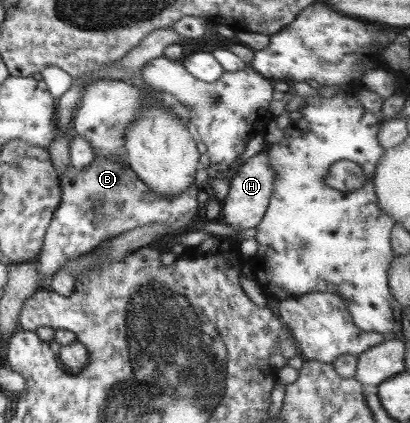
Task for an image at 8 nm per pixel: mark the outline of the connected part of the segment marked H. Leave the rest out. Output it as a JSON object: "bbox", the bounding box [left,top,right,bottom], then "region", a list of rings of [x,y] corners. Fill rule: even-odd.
{"bbox":[222,145,274,231],"region":[[[266,145],[262,151],[256,153],[241,164],[229,181],[228,195],[222,202],[222,218],[226,225],[239,231],[255,228],[264,217],[269,199],[272,197],[274,185],[274,171],[269,166],[269,152]]]}

